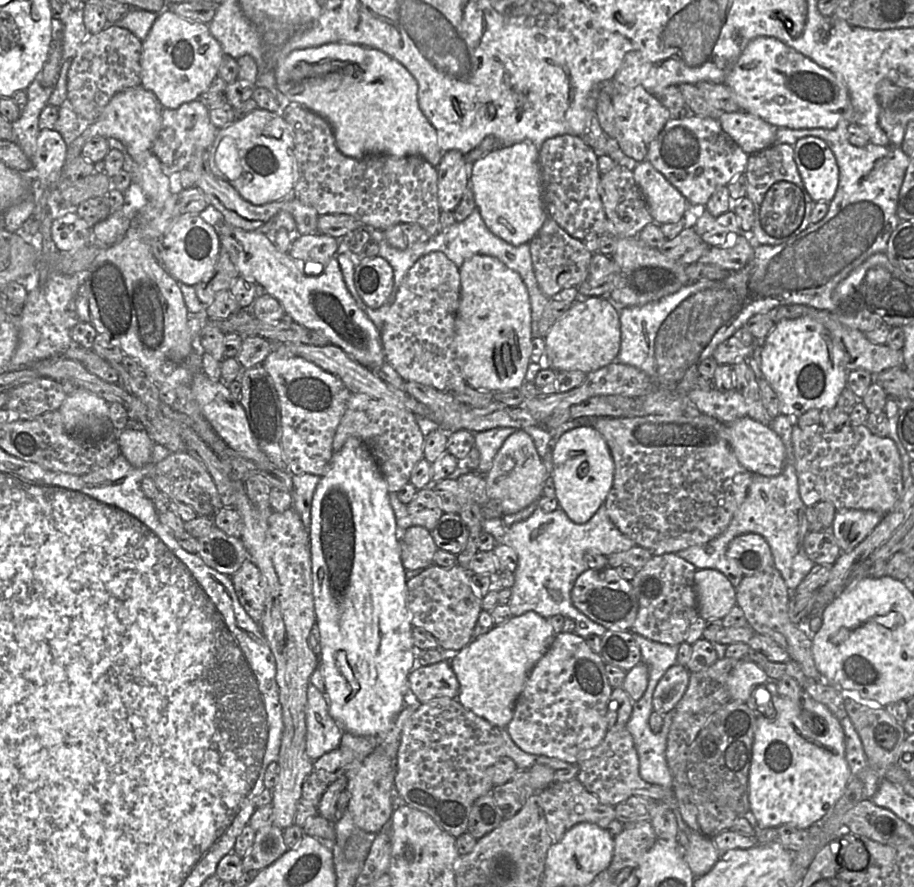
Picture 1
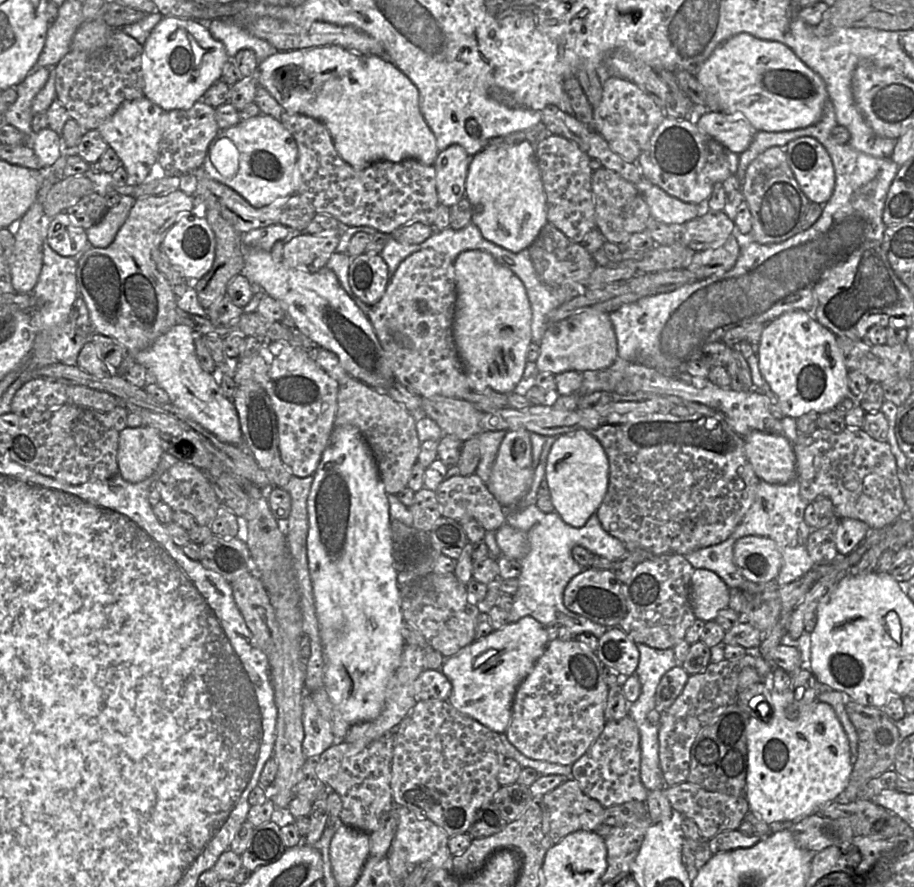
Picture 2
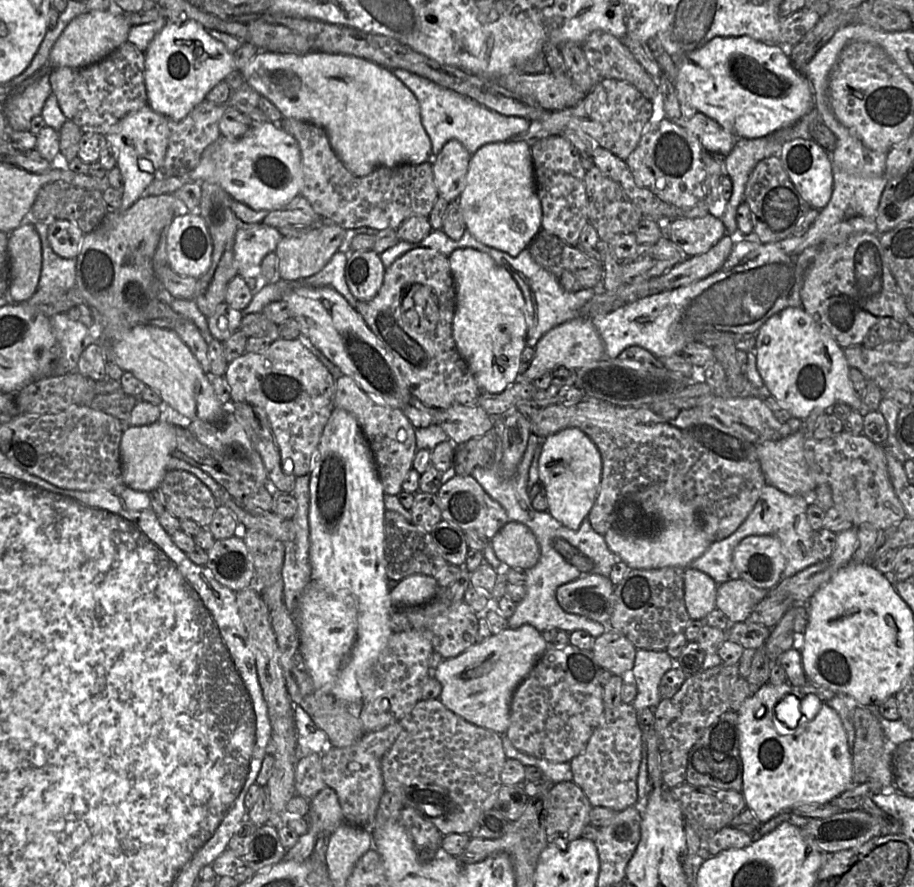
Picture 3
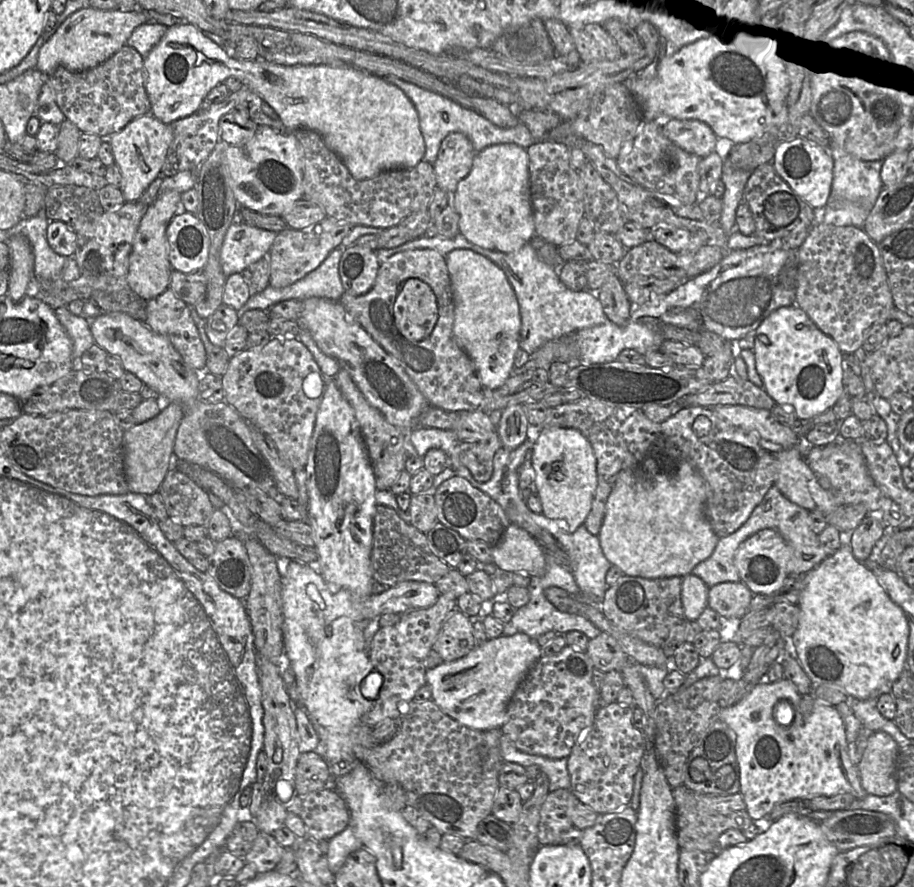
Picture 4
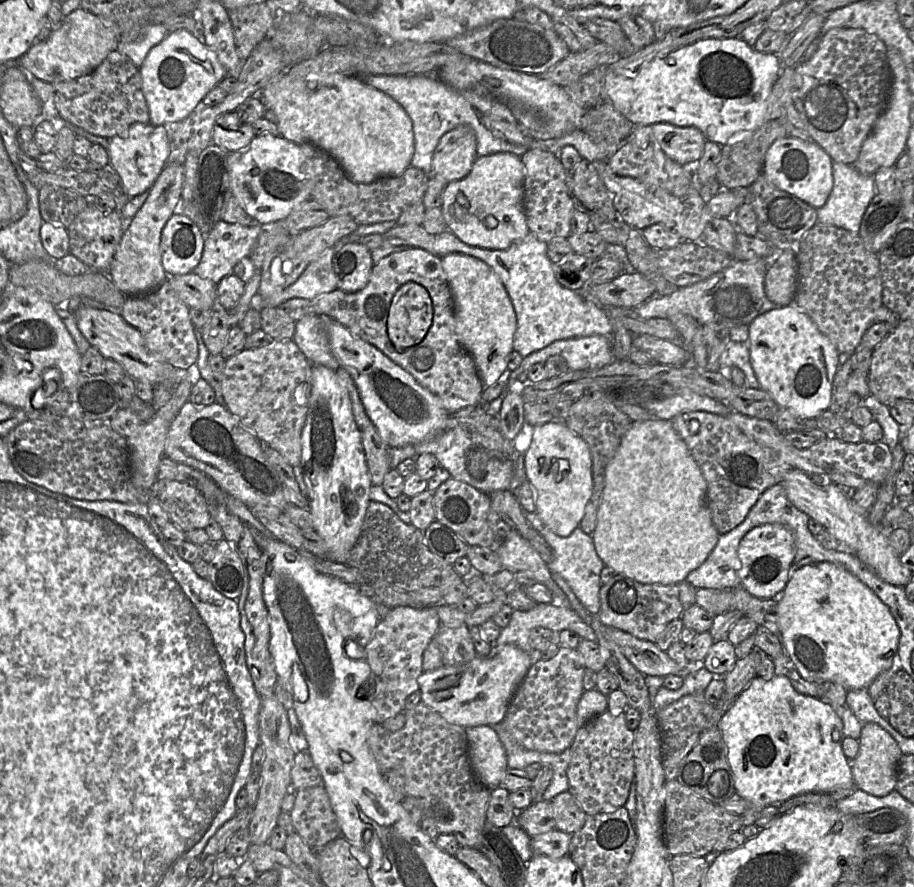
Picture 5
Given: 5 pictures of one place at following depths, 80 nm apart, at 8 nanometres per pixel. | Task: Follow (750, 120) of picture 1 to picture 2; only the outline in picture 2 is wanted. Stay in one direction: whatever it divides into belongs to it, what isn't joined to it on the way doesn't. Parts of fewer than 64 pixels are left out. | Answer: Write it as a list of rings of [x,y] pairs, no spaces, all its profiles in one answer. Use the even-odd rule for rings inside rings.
[[[708,111],[696,119],[696,125],[731,152],[741,154],[751,144],[757,130],[742,116]]]

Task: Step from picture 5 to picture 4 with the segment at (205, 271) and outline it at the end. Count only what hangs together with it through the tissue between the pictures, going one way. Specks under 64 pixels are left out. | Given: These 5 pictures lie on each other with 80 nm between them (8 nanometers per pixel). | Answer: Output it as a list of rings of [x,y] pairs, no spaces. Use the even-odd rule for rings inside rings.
[[[235,221],[227,230],[220,253],[226,276],[243,273],[268,252],[277,233]]]

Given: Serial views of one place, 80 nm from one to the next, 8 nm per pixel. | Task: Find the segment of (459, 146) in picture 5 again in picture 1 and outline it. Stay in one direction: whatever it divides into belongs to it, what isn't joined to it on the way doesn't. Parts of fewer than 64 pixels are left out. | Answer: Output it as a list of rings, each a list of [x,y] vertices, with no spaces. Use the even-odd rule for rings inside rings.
[[[457,151],[443,152],[437,166],[437,197],[441,211],[453,212],[469,186],[469,165]]]

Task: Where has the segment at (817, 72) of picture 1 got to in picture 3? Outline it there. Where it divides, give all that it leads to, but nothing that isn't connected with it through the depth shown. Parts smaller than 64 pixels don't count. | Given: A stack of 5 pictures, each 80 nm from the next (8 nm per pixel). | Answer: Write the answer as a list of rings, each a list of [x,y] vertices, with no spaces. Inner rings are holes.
[[[749,36],[715,37],[702,48],[690,53],[686,57],[677,61],[677,78],[674,86],[681,106],[687,105],[695,109],[698,113],[717,121],[725,130],[734,134],[737,138],[755,139],[771,135],[776,131],[790,127],[797,123],[803,116],[813,109],[813,91],[808,79],[793,66],[785,47],[779,45],[767,45],[756,41]]]

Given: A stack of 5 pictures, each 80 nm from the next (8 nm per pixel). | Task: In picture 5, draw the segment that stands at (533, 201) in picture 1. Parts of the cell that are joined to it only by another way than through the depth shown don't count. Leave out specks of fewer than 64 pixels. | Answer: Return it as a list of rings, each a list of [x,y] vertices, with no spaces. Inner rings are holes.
[[[506,152],[477,156],[470,173],[463,179],[448,182],[440,207],[448,231],[464,243],[490,250],[505,250],[524,239],[530,230],[523,206],[524,166],[520,157]]]

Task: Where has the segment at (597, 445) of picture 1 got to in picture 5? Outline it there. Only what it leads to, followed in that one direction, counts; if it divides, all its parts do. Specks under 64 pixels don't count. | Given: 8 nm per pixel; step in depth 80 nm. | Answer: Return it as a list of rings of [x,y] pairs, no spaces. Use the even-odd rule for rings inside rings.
[[[558,422],[535,426],[525,453],[525,471],[535,490],[535,513],[561,537],[579,527],[593,489],[592,459],[587,443],[574,431]]]

